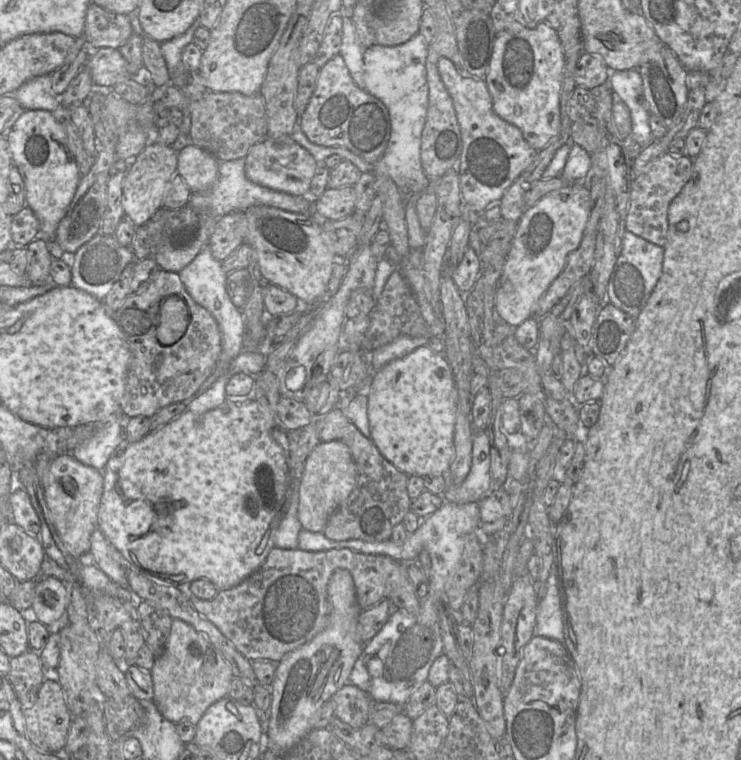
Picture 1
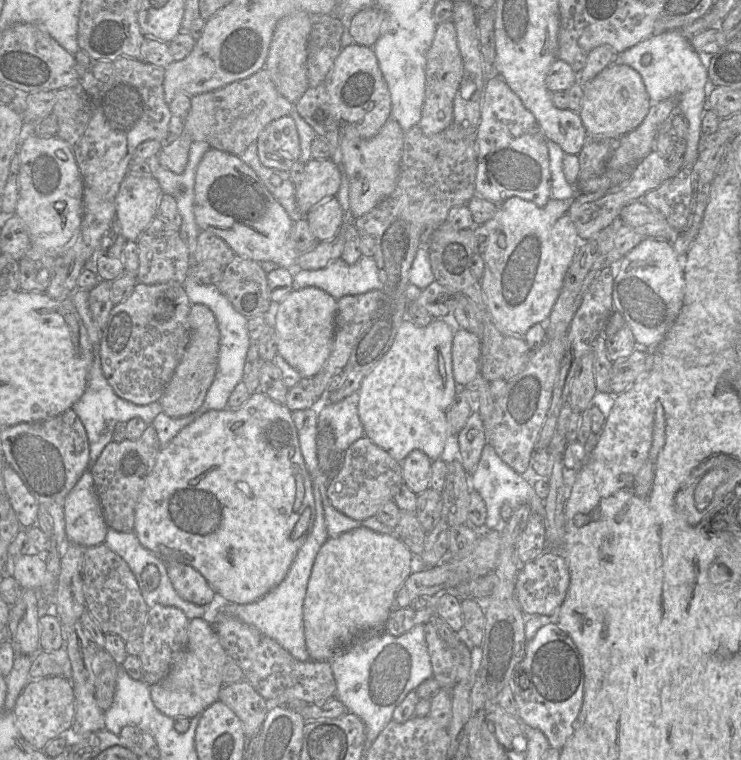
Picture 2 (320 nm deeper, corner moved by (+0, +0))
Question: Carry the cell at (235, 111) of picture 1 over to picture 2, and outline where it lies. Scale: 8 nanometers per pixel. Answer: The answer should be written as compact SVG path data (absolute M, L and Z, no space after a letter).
M263 68L253 75L233 82L218 90L192 96L191 109L184 119L184 132L193 142L206 142L212 149L241 156L252 143L256 143L259 134L274 120L290 115L294 104L282 96L276 89L269 72Z

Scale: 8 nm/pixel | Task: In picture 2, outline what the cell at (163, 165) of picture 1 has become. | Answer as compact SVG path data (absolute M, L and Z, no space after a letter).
M129 172L120 183L116 196L116 220L126 240L135 241L157 216L162 195L158 181L151 174Z

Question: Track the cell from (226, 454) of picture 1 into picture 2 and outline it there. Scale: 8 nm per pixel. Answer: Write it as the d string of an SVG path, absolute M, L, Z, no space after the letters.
M256 391L242 406L208 411L184 427L168 445L160 449L155 466L141 492L136 506L133 529L141 545L165 563L177 562L190 565L206 579L213 591L235 604L253 603L277 587L287 575L298 550L309 536L315 520L313 482L300 450L298 433L291 413L292 411L284 404Z

